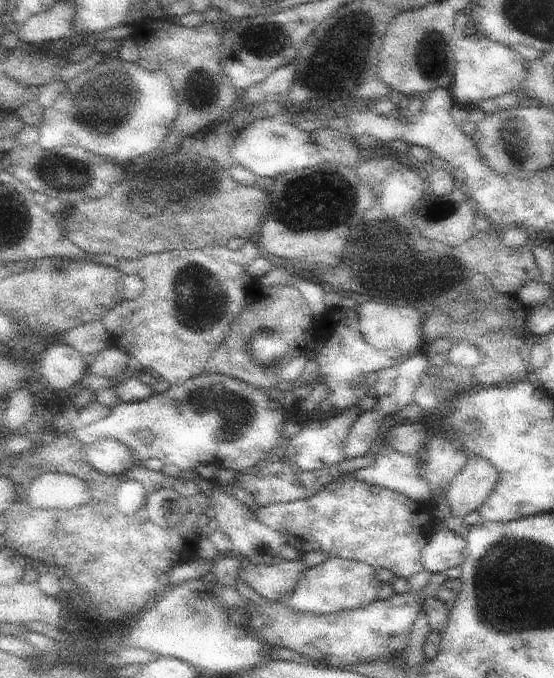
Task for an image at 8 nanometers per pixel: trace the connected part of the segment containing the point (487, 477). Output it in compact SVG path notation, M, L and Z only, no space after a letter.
M471 456L447 488L447 500L458 518L480 511L501 479L500 471L487 458Z

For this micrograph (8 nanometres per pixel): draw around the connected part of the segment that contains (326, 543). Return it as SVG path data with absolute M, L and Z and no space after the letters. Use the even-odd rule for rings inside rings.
M345 472L306 500L282 503L279 507L260 508L255 515L262 524L279 532L286 545L294 547L303 555L311 550L321 550L329 556L336 555L345 559L362 561L375 569L387 568L396 577L402 576L406 580L424 570L422 551L434 534L435 522L441 523L434 514L432 500L428 503L416 502L400 491L361 481L354 476L354 473Z

